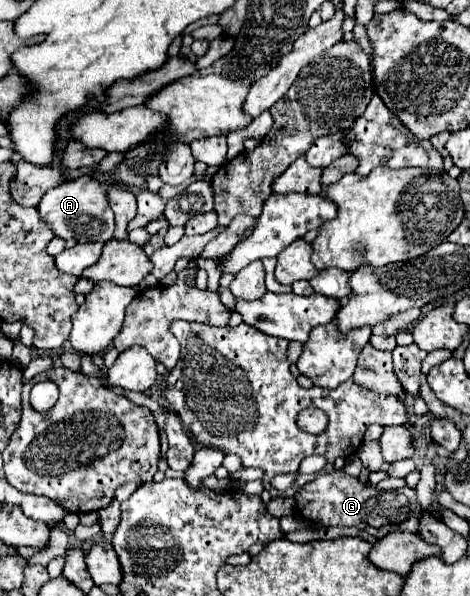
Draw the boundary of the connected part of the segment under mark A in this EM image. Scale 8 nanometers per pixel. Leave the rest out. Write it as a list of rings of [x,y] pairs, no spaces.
[[[82,175],[78,179],[66,181],[54,189],[50,189],[38,203],[38,211],[40,211],[42,221],[46,221],[46,225],[50,225],[52,233],[62,237],[64,241],[74,239],[78,243],[86,243],[86,241],[106,243],[112,239],[114,217],[112,217],[112,209],[108,205],[108,195],[106,195],[104,187],[100,185],[100,181],[92,179],[88,175]]]

